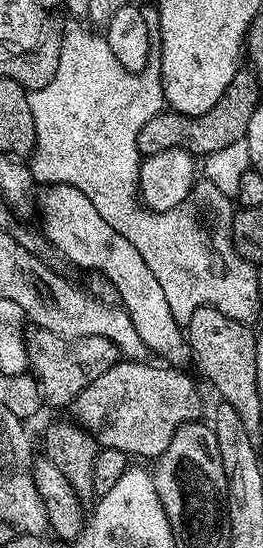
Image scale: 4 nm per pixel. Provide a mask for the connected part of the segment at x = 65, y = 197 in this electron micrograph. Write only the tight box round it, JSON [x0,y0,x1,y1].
[37,186,191,364]

